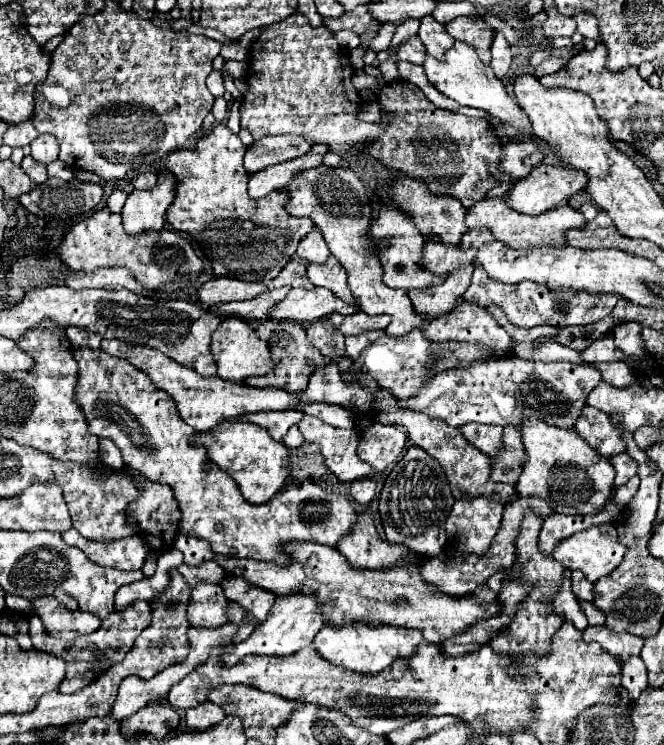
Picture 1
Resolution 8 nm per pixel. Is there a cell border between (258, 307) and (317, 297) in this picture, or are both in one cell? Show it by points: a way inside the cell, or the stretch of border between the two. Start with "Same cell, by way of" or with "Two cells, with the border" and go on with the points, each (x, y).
Two cells, with the border (270, 318), (269, 311), (272, 308), (275, 308), (280, 302), (282, 302), (282, 300), (286, 298), (288, 292), (291, 289)

